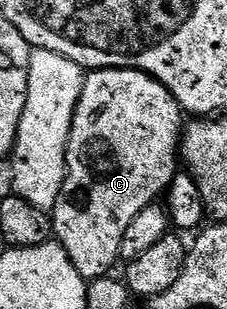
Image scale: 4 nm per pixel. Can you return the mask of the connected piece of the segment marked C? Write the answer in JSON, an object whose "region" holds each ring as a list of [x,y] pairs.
{"region":[[[92,70],[84,77],[81,100],[77,104],[77,112],[73,116],[71,135],[67,145],[67,175],[63,181],[55,209],[50,211],[54,241],[65,248],[69,260],[73,260],[73,268],[77,268],[77,272],[83,279],[105,278],[112,273],[111,269],[114,268],[115,262],[120,261],[119,249],[121,248],[121,236],[125,236],[125,228],[129,228],[129,223],[137,217],[137,212],[141,212],[156,200],[162,199],[171,189],[171,181],[175,179],[181,166],[181,135],[184,129],[184,111],[180,110],[179,102],[156,78],[142,74],[139,70]]]}

